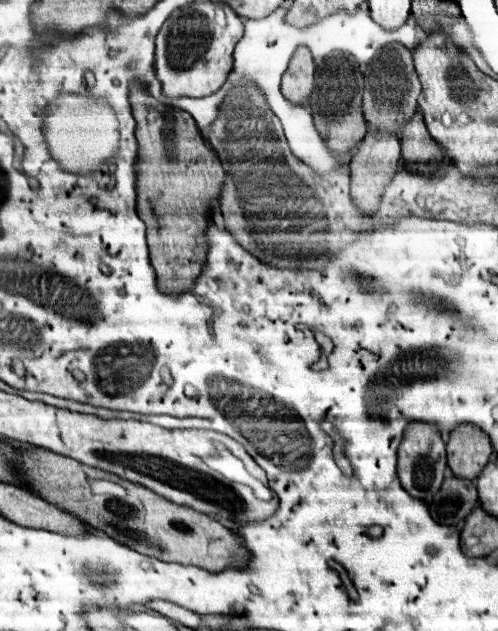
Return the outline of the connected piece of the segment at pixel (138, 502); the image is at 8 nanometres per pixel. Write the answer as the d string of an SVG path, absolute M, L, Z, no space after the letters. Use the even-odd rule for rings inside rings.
M23 448L23 454L25 476L29 482L27 490L31 490L31 494L61 508L63 512L75 514L77 520L87 524L91 530L103 532L135 552L159 558L163 562L193 564L209 572L219 572L231 564L241 566L247 560L247 550L241 546L239 536L235 536L229 528L209 518L207 514L171 504L169 500L163 500L163 496L155 496L155 492L151 492L149 488L127 484L127 480L119 480L119 476L99 472L99 468L87 468L77 460L47 452L45 448ZM97 480L107 480L123 486L125 496L117 498L111 494L95 494L93 482Z

